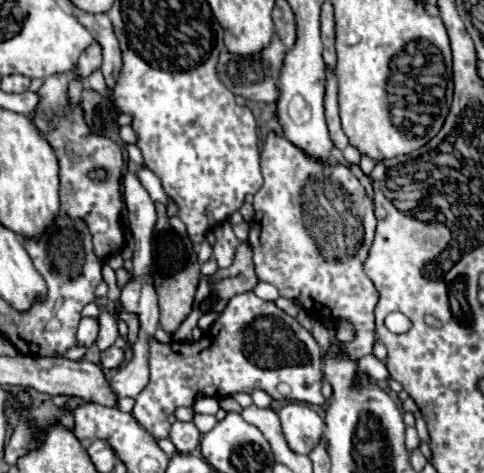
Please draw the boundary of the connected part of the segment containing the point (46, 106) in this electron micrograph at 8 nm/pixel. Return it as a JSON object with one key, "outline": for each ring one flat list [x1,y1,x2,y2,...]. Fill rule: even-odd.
{"outline":[[50,75,44,79,42,87,38,89,40,103,36,107,32,123,40,131,40,135,50,143,58,161,60,161,60,203,62,213,72,219,82,219,92,231,92,245,98,259,112,257,122,251,124,233,120,227,120,179,122,179,122,151,120,147,108,139,94,135,88,125,84,123,82,107,78,103,70,103,68,99,68,75],[94,167,104,167,106,179,94,181,88,173]]}

